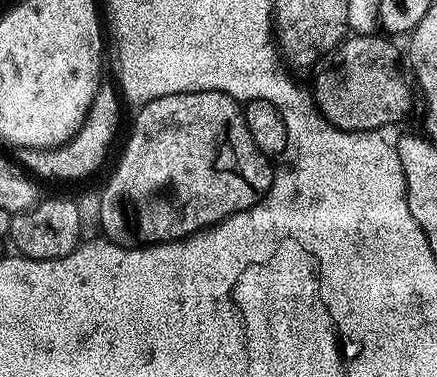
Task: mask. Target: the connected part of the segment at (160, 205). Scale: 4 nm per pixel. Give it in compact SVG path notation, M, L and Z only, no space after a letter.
M191 91L190 93L178 93L170 97L158 97L139 108L136 120L132 123L132 132L128 135L128 144L120 155L120 164L116 172L108 179L104 192L100 195L100 227L104 230L105 240L121 243L126 249L135 248L137 245L151 245L154 243L169 243L171 239L183 241L187 235L192 235L203 227L212 227L215 223L221 223L226 217L239 211L250 209L262 196L268 194L272 184L272 172L274 170L269 156L263 155L254 145L254 137L250 137L250 129L246 129L246 121L241 104L231 95L223 95L221 91Z

